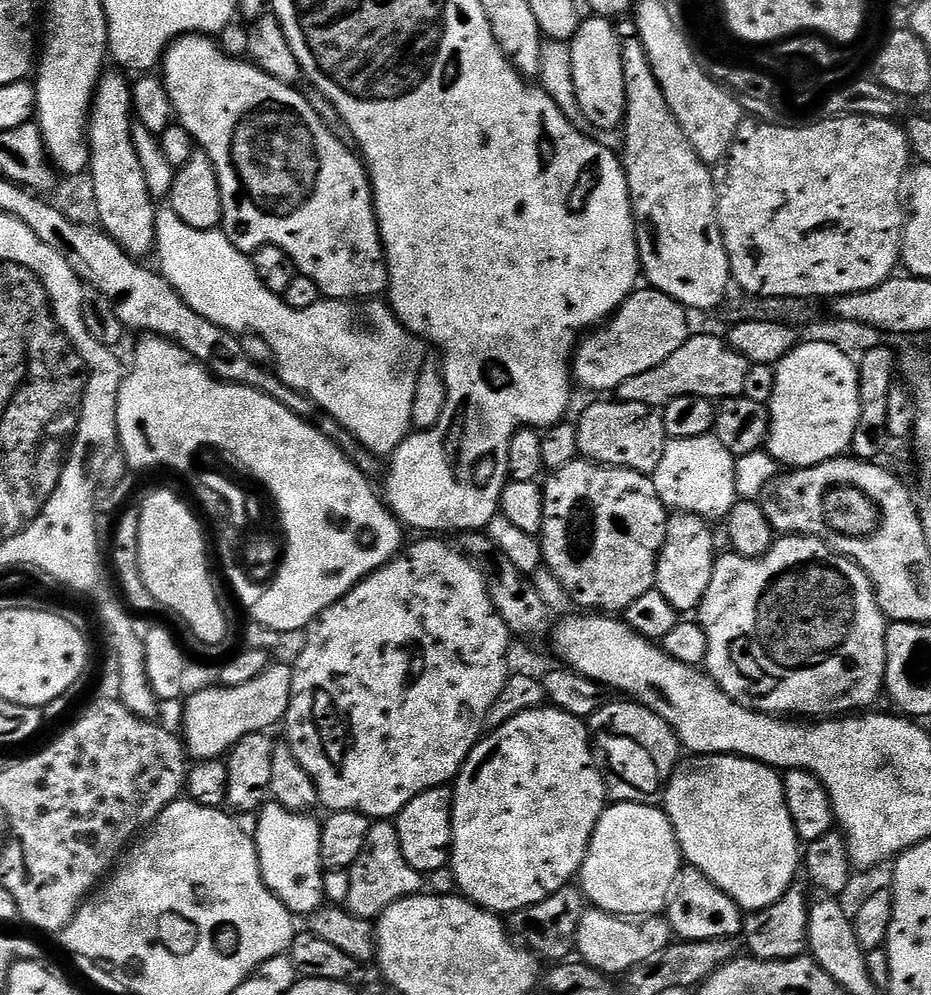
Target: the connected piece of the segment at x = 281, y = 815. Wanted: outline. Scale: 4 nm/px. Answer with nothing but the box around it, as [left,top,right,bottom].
[256,802,325,918]

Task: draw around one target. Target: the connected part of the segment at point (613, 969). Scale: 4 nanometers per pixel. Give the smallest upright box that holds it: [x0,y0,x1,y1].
[574,907,674,978]

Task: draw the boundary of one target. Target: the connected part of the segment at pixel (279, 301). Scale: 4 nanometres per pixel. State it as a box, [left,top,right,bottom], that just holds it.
[154,206,426,458]

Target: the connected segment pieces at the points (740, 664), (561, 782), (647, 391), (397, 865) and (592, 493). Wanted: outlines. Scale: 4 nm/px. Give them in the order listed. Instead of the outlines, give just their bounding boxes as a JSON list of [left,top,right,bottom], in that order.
[[698,535,888,718],[450,706,606,914],[615,334,749,410],[346,820,425,921],[538,458,670,614]]

